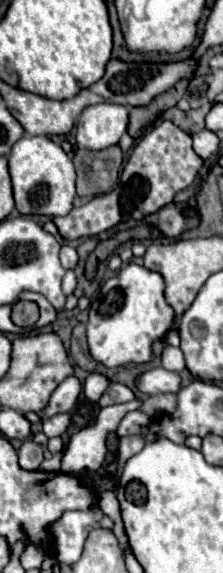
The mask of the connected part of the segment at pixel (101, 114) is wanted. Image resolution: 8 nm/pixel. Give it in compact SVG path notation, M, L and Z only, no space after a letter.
M119 104L87 106L77 122L77 146L103 150L119 142L125 134L129 112Z

